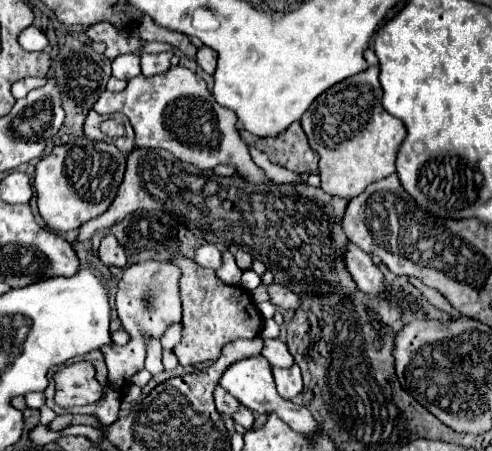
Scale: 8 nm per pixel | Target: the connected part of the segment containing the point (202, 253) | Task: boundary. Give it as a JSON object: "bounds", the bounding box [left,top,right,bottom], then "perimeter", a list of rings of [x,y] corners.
{"bounds":[194,244,222,270],"perimeter":[[[206,244],[206,246],[196,248],[196,252],[194,252],[194,262],[200,264],[200,266],[204,266],[204,268],[216,270],[216,268],[220,268],[220,264],[222,264],[222,256],[220,256],[220,250],[218,250],[216,246]]]}

